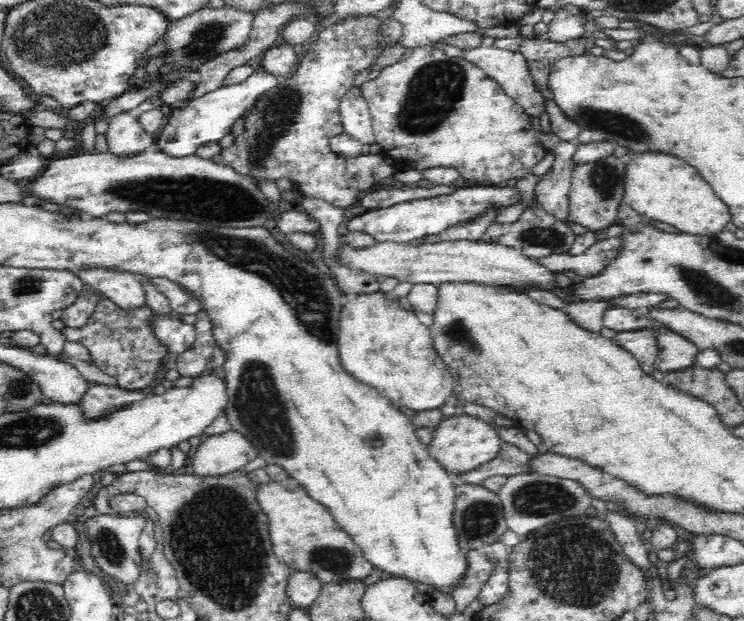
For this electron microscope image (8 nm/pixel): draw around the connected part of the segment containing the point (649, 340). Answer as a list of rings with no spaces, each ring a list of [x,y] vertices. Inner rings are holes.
[[[648,325],[646,328],[618,332],[613,340],[630,354],[634,355],[646,373],[652,374],[657,361],[657,331]]]

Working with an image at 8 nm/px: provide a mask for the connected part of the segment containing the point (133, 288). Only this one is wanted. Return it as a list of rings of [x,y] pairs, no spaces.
[[[86,266],[75,274],[87,288],[96,290],[120,307],[135,307],[144,303],[145,290],[140,275],[119,266]]]

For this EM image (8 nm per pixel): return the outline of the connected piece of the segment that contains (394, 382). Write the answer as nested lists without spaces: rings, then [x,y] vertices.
[[[382,291],[372,296],[347,297],[339,320],[337,338],[338,360],[343,370],[358,382],[378,391],[393,407],[406,406],[415,411],[437,410],[453,399],[453,380],[446,366],[438,358],[428,328],[418,321],[413,312],[405,310],[404,299],[397,300]]]

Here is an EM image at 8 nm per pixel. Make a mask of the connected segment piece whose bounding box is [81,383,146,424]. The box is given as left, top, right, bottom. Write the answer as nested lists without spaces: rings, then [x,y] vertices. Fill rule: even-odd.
[[[104,384],[90,387],[84,396],[81,408],[81,420],[86,424],[92,422],[106,422],[106,418],[122,412],[142,400],[146,395],[138,391],[128,391]]]

